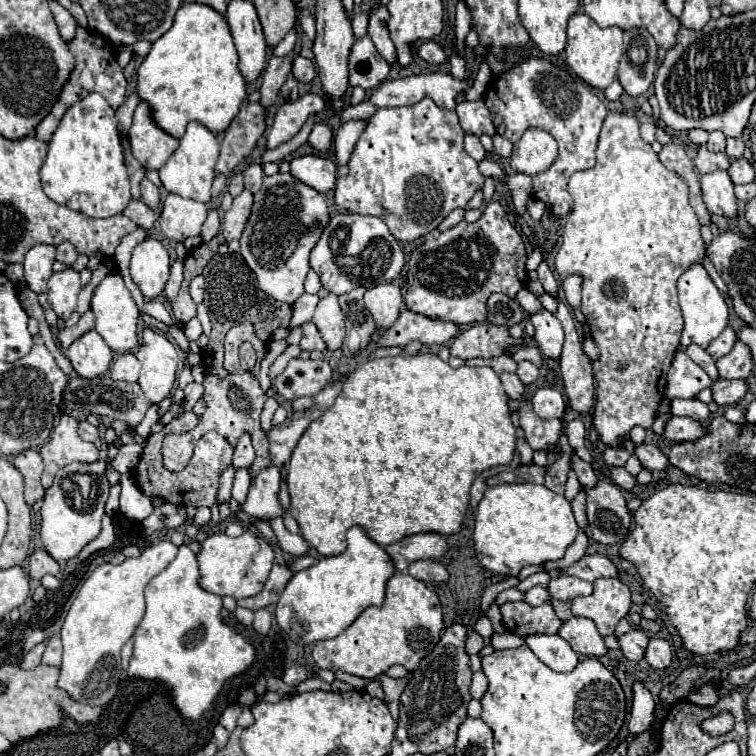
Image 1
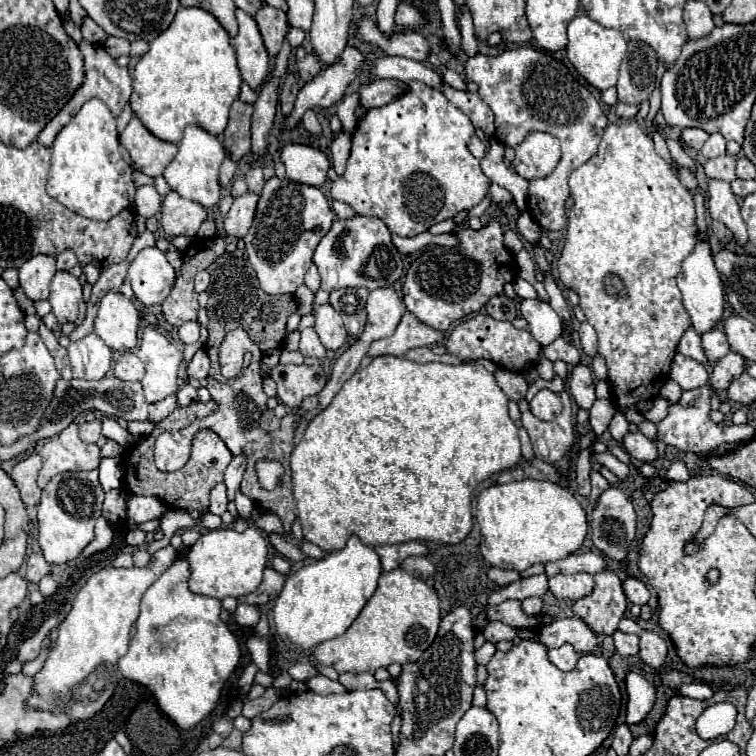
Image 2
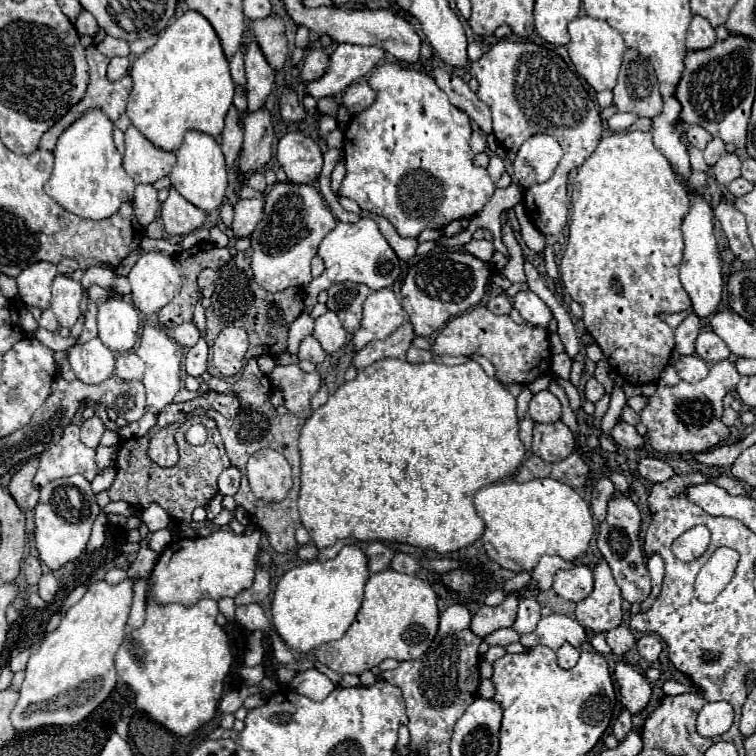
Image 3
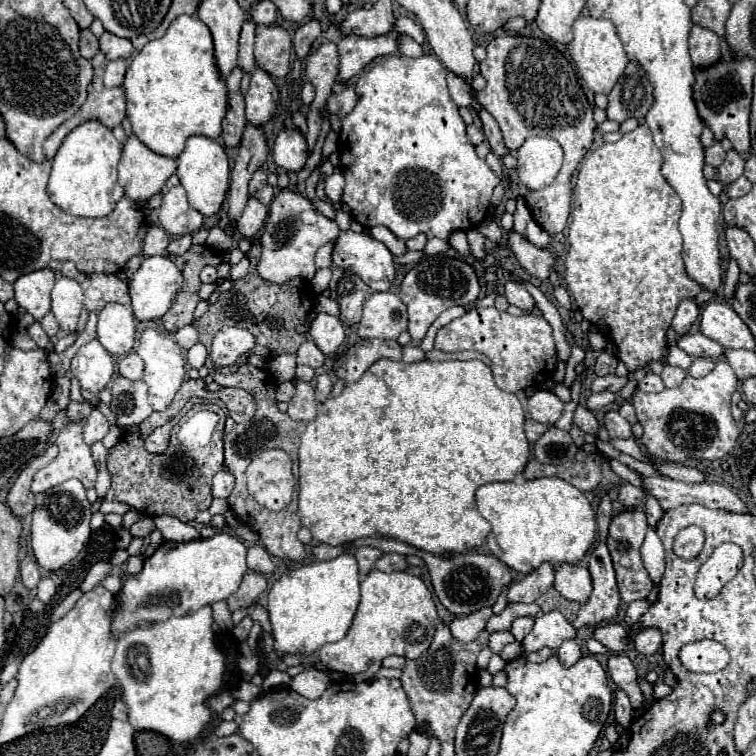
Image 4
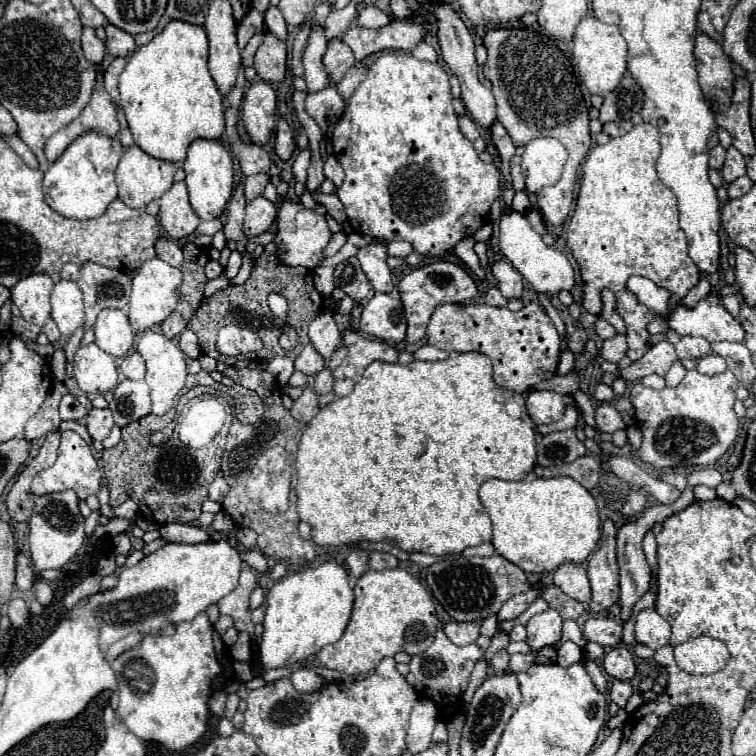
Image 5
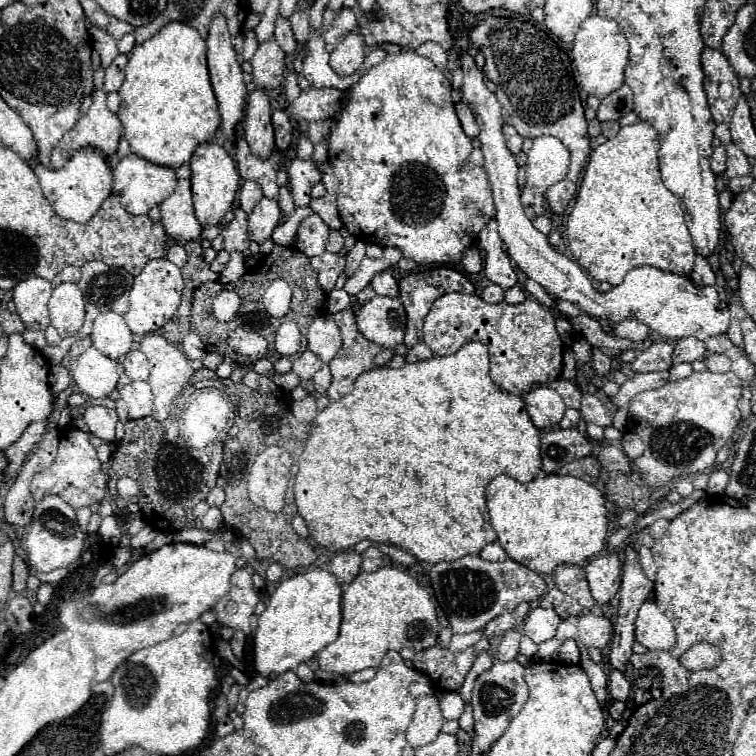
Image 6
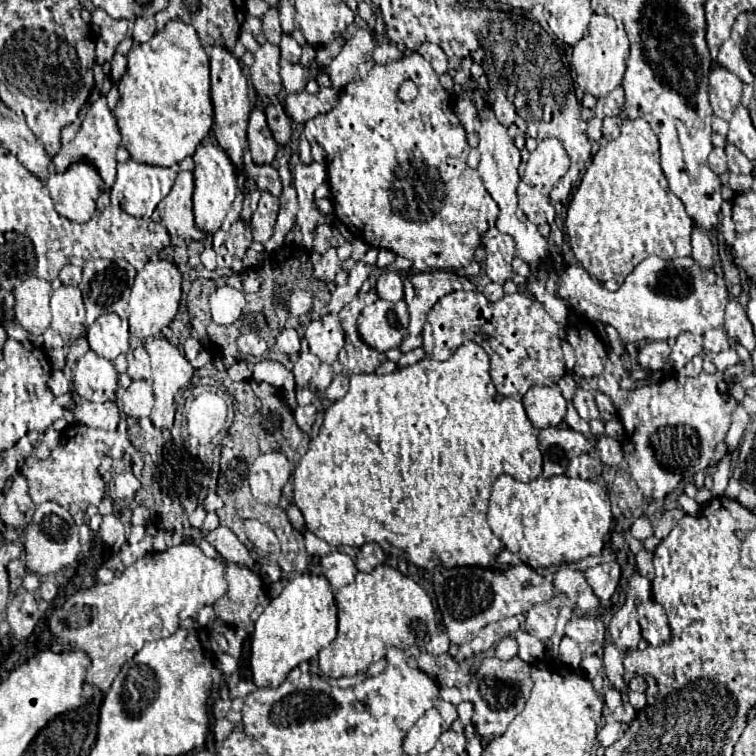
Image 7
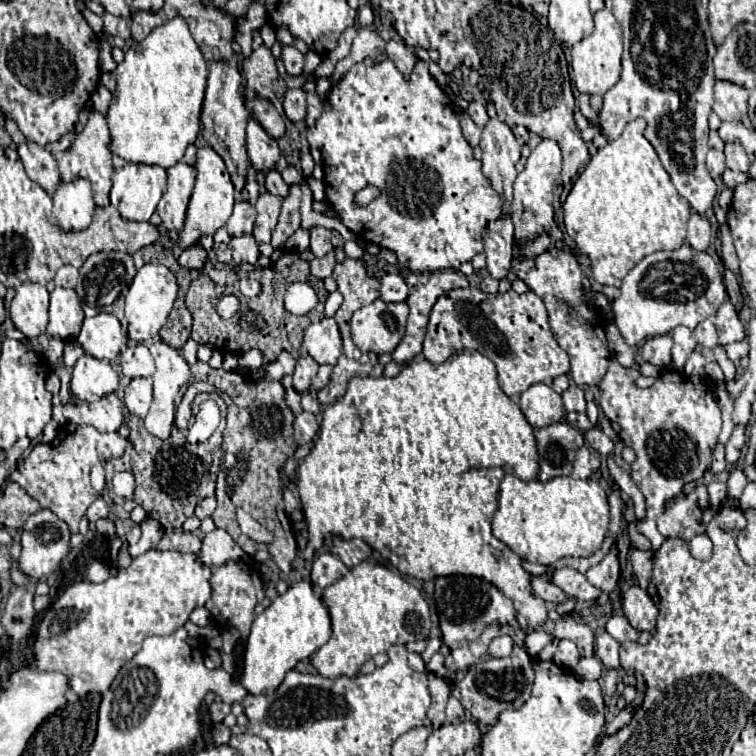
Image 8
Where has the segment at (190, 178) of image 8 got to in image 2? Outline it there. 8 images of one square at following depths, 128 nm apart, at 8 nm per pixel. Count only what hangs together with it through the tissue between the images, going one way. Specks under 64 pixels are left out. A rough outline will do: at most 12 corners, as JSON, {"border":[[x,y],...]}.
{"border":[[170,192],[160,224],[168,236],[194,236],[206,210]]}

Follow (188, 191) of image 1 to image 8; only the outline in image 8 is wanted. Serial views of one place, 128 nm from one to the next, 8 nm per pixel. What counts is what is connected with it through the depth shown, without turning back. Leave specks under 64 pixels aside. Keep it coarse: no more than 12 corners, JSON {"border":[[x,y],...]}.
{"border":[[210,146],[194,164],[196,186],[178,232],[190,248],[226,224],[234,186]]}

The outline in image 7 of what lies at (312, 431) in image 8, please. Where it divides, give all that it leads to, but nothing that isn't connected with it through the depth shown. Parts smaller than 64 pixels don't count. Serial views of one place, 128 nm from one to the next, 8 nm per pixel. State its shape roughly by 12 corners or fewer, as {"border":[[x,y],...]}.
{"border":[[298,406],[294,420],[302,432],[314,424],[314,406]]}

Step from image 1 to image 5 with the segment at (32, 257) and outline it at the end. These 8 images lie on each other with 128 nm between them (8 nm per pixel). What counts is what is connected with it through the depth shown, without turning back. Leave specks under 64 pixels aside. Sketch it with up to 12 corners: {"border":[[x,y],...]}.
{"border":[[32,274],[12,288],[24,320],[50,318],[52,278]]}

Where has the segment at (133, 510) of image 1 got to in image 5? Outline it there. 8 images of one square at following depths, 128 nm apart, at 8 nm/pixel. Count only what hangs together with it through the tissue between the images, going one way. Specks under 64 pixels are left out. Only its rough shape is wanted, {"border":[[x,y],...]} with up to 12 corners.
{"border":[[166,524],[160,534],[166,542],[198,544],[210,536],[198,526]]}

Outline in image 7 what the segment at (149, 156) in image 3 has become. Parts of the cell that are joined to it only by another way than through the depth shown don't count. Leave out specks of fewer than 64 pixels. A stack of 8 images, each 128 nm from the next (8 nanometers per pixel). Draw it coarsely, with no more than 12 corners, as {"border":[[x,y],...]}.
{"border":[[118,164],[110,196],[134,218],[150,218],[178,166]]}

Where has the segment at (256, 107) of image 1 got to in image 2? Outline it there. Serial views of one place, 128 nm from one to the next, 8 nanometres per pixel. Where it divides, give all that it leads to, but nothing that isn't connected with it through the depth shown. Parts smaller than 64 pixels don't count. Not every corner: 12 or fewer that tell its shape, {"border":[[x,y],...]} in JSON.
{"border":[[234,100],[224,148],[232,160],[250,152],[252,104]]}

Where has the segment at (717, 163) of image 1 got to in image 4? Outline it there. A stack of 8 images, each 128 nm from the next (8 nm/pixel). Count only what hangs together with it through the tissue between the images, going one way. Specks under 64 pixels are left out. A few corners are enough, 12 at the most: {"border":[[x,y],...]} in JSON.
{"border":[[736,150],[726,154],[718,180],[732,184],[744,172],[744,160]]}

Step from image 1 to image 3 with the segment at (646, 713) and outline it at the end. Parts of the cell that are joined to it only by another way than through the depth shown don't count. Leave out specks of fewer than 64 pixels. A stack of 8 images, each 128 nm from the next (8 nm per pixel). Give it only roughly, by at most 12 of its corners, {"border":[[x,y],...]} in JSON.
{"border":[[624,662],[614,676],[622,706],[640,712],[652,696],[648,680]]}

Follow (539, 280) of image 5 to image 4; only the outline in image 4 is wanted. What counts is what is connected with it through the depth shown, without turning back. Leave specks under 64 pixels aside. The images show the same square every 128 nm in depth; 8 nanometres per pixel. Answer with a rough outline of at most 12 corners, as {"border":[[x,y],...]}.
{"border":[[516,230],[508,246],[530,276],[548,280],[556,258]]}

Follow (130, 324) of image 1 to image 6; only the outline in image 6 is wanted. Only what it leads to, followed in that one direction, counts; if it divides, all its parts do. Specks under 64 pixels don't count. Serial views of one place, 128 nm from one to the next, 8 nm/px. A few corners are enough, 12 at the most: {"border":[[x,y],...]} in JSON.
{"border":[[110,310],[94,320],[92,342],[120,360],[132,348],[132,332]]}

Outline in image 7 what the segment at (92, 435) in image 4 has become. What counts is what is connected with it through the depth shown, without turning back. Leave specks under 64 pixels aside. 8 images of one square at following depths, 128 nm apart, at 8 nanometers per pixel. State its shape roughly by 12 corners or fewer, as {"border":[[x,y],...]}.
{"border":[[76,400],[80,424],[114,432],[120,410],[110,400]]}

